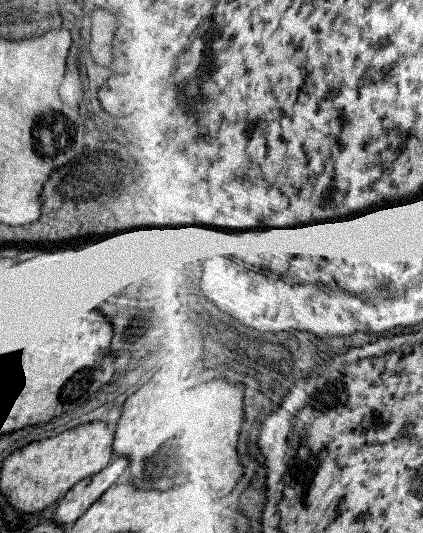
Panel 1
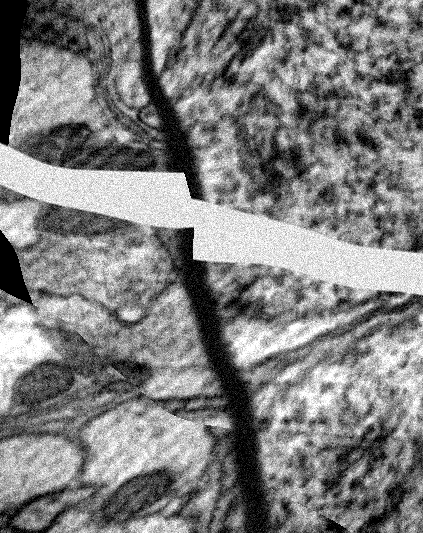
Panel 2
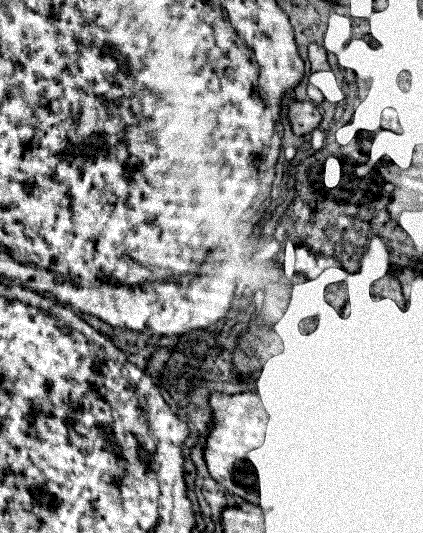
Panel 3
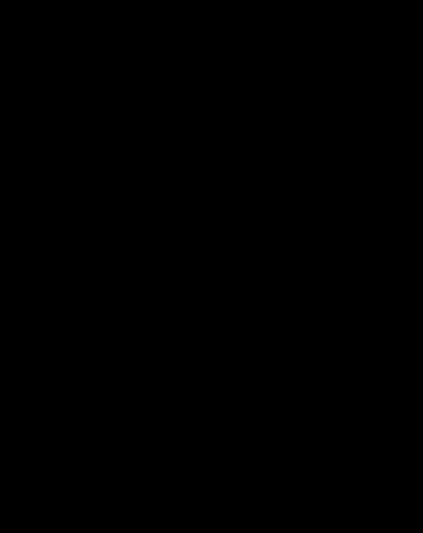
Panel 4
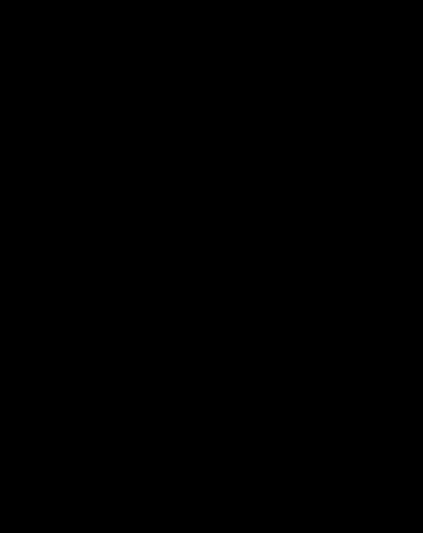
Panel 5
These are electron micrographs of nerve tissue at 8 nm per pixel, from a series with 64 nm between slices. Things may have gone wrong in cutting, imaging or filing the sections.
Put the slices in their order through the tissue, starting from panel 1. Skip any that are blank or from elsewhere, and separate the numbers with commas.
1, 3, 2

